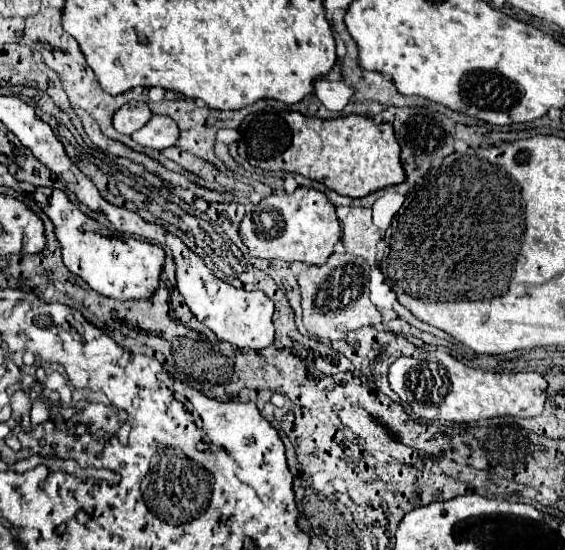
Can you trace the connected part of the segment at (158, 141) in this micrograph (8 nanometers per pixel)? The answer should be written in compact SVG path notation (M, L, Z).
M154 114L140 130L132 134L132 140L140 146L164 150L178 142L178 124L164 114Z

